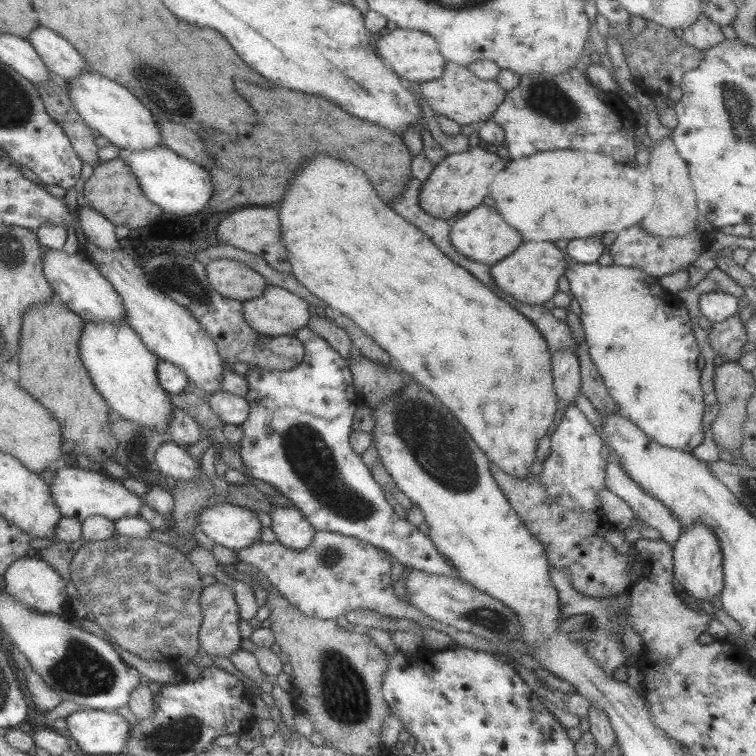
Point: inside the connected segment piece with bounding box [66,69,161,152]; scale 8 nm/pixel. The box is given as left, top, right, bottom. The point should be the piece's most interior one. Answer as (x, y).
(112, 110)

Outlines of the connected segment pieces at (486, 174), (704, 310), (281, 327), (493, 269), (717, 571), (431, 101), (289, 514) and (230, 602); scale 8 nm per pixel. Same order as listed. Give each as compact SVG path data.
M485 145L476 148L469 146L466 151L445 155L433 166L420 186L418 205L425 214L433 218L453 221L457 212L469 212L482 204L481 200L488 194L488 184L503 168L503 164L505 162L494 153L493 149Z
M722 291L706 292L699 295L698 307L700 314L705 316L709 322L723 322L738 314L742 302L733 294Z
M268 285L257 298L242 301L242 315L245 322L261 335L278 337L293 335L301 327L306 326L310 317L308 302L287 289Z
M522 241L517 248L489 267L495 286L506 296L523 304L543 304L557 292L557 279L563 277L565 261L553 241Z
M700 522L682 529L672 546L672 567L672 578L695 600L710 601L722 591L722 552L716 536Z
M446 62L442 75L435 80L420 83L420 98L425 100L434 114L448 118L458 125L487 121L491 113L503 102L504 91L495 80L479 80L466 67Z
M273 505L268 514L270 529L279 544L301 550L310 543L315 530L293 505Z
M218 582L202 587L199 597L201 622L198 632L198 644L207 655L229 657L231 652L239 649L241 640L237 621L239 620L239 613L232 592L229 585L225 586Z

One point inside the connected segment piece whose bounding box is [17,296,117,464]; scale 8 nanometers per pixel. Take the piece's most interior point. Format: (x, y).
(50, 370)

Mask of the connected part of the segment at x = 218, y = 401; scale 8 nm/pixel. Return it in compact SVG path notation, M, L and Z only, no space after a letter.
M215 392L206 398L208 405L221 424L240 426L249 414L249 405L241 396L231 395L227 392Z

